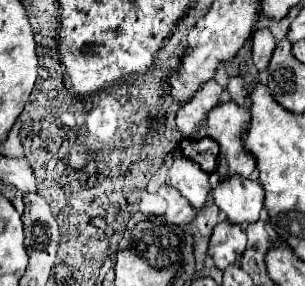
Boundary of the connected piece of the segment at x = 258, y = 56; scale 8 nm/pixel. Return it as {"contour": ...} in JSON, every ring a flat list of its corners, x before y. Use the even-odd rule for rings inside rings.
{"contour":[[259,29,253,33,251,41,253,41,253,63,259,71,265,71,271,59,271,53,275,49,275,39,269,29]]}

